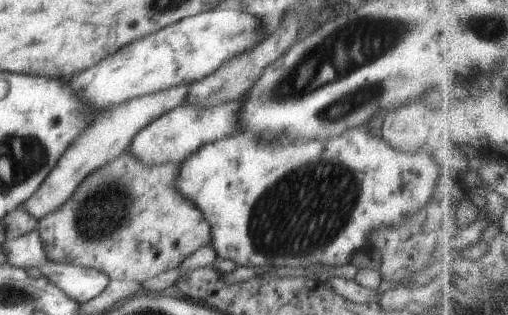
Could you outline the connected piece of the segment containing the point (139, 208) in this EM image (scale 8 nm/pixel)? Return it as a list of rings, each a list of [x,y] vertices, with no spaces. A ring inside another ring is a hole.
[[[126,150],[119,158],[114,158],[113,162],[102,166],[101,170],[89,174],[59,210],[40,218],[39,234],[47,258],[59,264],[73,263],[80,267],[94,268],[107,274],[110,280],[133,279],[140,283],[179,266],[198,248],[211,244],[211,224],[205,220],[197,205],[189,202],[175,188],[178,174],[179,163],[145,166]]]

